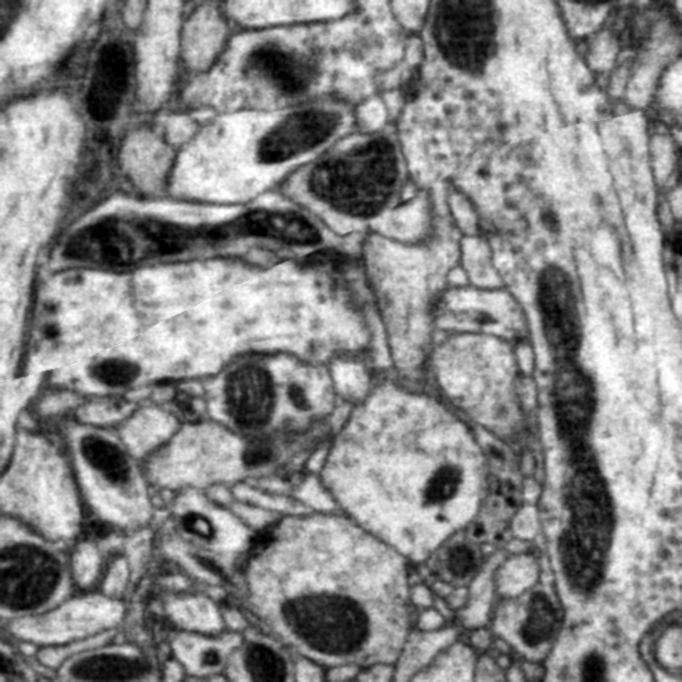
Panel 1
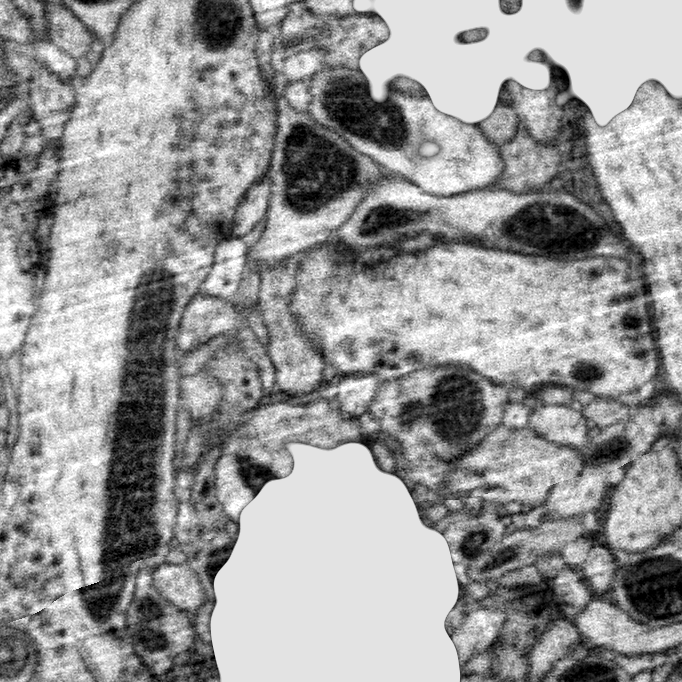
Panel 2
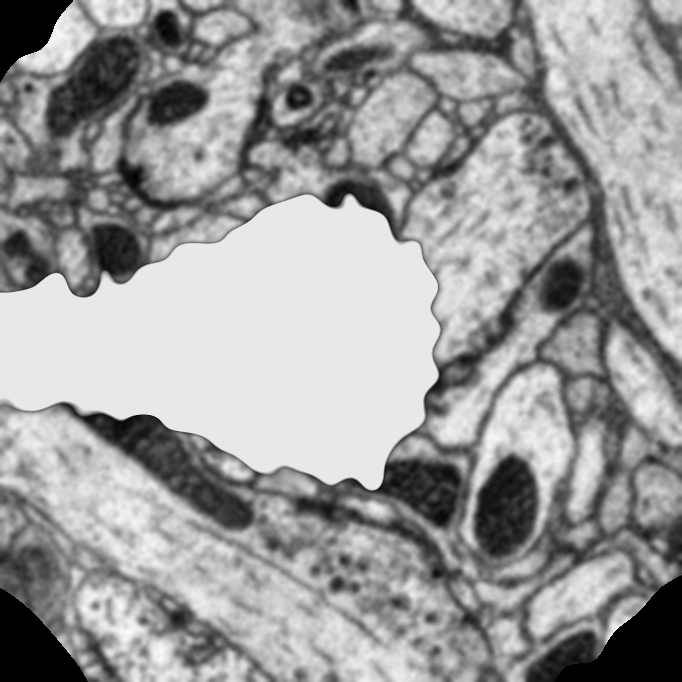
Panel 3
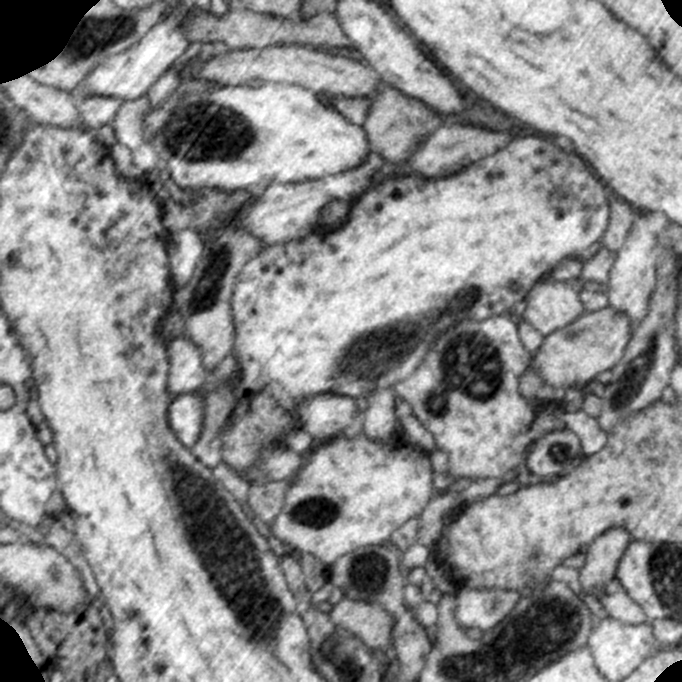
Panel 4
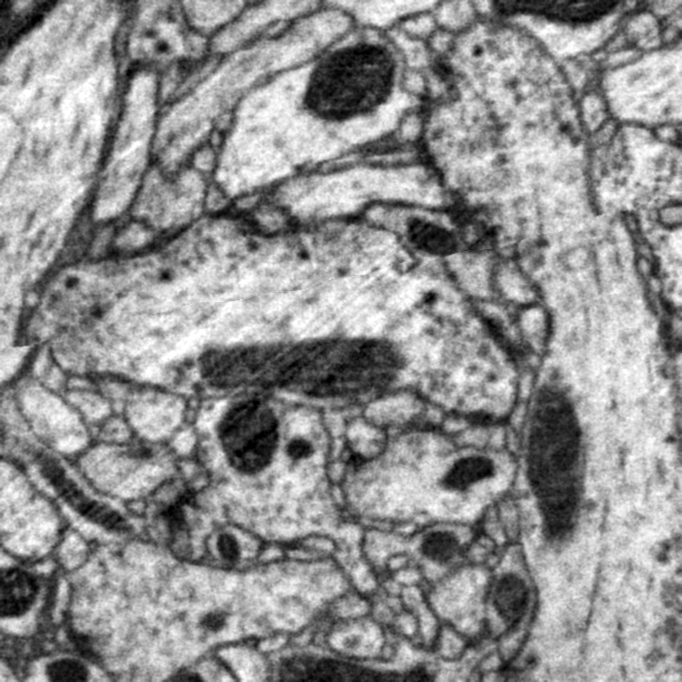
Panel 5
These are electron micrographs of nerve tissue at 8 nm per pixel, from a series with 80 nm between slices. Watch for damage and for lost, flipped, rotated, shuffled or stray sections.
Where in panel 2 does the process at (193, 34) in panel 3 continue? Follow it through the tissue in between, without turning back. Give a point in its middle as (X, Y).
(461, 646)

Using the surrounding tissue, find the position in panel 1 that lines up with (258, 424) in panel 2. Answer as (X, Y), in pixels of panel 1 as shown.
(450, 423)

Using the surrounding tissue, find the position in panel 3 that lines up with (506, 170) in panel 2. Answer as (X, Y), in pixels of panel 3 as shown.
(567, 355)

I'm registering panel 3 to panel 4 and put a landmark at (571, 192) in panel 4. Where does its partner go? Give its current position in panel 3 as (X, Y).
(546, 157)

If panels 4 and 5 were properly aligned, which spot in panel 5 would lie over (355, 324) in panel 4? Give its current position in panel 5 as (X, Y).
(329, 331)

